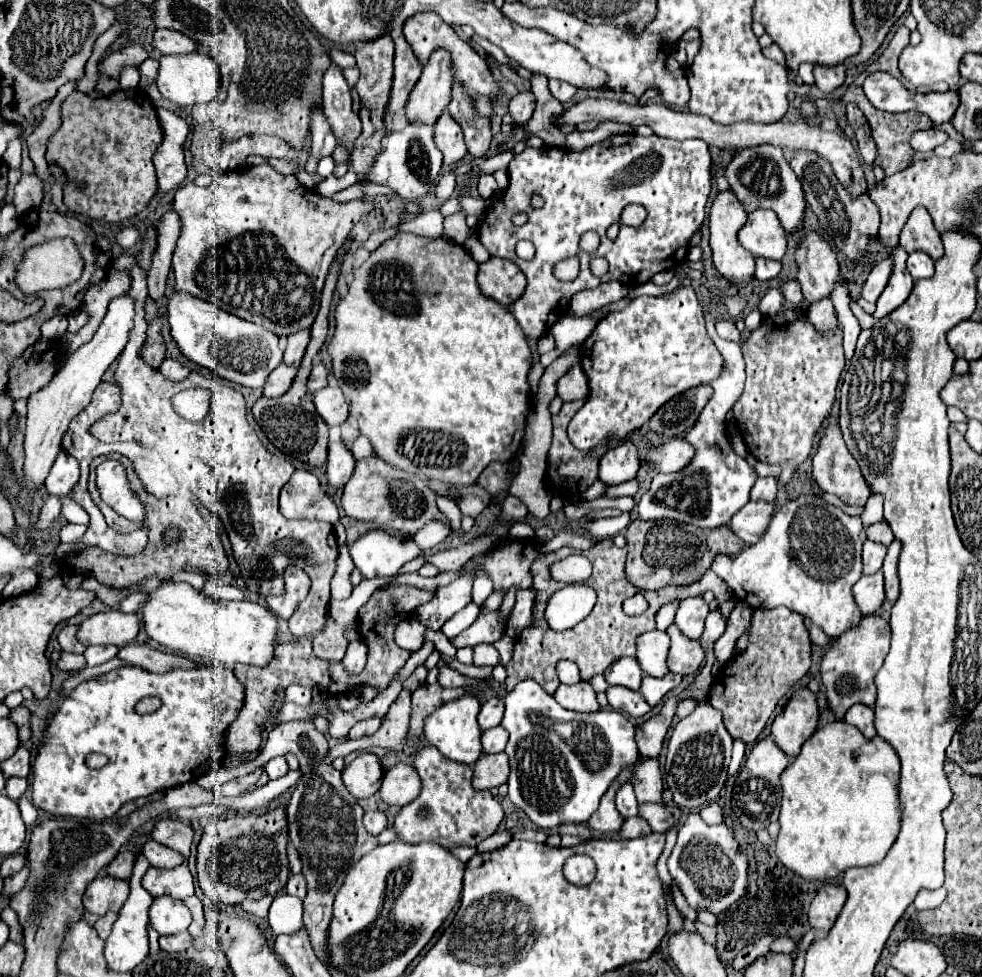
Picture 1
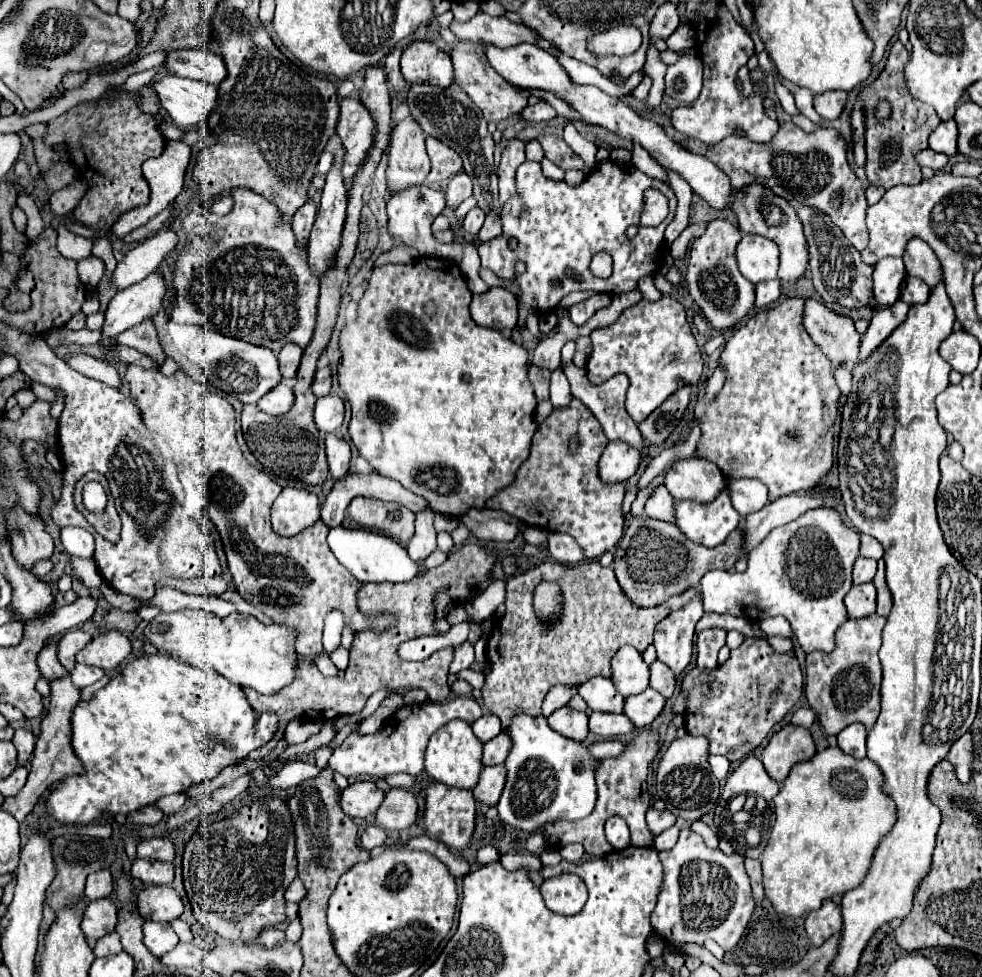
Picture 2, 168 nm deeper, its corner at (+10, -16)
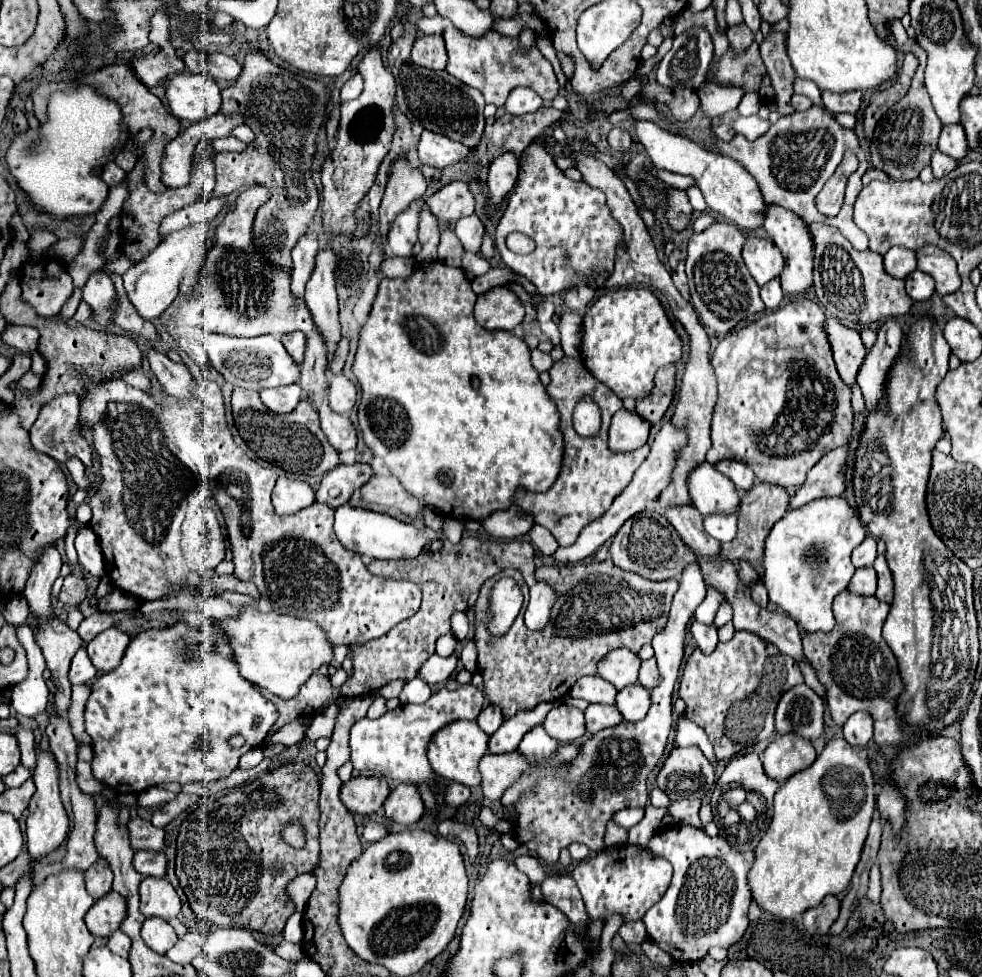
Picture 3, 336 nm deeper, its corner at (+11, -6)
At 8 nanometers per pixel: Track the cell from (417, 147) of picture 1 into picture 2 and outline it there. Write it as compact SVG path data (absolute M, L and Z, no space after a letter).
M417 186L417 188L409 188L405 192L401 192L399 196L391 196L391 200L387 200L387 216L389 216L389 224L387 230L393 238L395 246L409 246L419 250L421 256L439 256L443 260L451 260L455 264L461 262L463 258L463 250L461 244L451 242L451 244L441 244L433 238L431 234L431 224L433 220L441 214L441 210L445 208L445 198L443 192L431 190L429 186Z

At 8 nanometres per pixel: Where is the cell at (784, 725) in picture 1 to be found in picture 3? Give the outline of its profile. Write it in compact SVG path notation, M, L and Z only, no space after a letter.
M798 734L776 736L764 750L764 770L776 782L784 782L798 770L804 770L816 760L816 750L810 740Z

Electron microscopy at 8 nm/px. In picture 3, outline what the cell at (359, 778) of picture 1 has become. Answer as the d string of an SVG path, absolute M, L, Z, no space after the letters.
M358 776L348 780L340 790L340 800L352 814L374 814L390 794L388 782L376 776Z

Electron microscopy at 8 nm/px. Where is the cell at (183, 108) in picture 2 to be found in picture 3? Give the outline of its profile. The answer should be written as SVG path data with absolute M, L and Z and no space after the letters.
M178 72L166 80L170 112L180 120L200 122L220 110L218 82L204 74Z

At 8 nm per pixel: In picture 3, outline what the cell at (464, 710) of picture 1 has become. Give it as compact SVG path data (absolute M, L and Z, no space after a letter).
M456 720L450 722L448 726L440 728L432 740L428 742L428 762L432 766L432 770L452 782L464 784L468 788L478 786L480 784L480 772L478 772L478 762L480 758L488 752L488 736L486 732L480 730L480 726L474 720Z

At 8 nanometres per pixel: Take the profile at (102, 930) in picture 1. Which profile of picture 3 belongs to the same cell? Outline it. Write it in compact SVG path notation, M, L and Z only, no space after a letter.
M120 930L112 932L108 936L108 944L106 944L114 954L122 956L122 958L128 958L128 950L130 950L130 938L126 934L122 934Z

